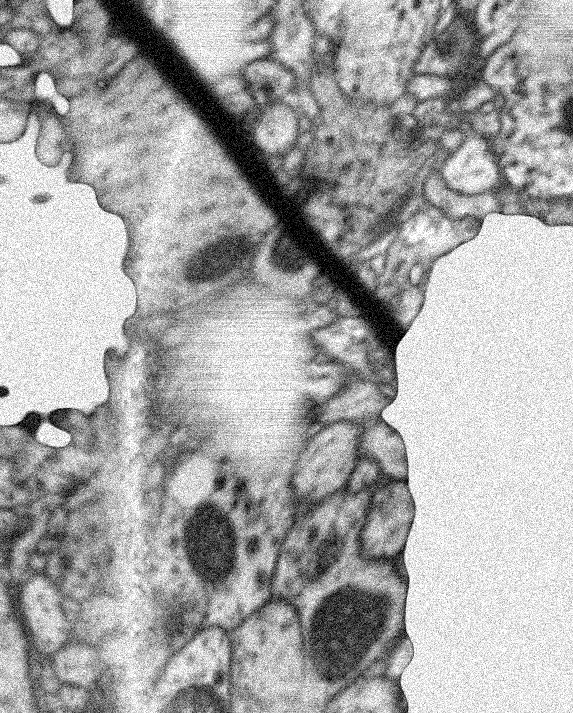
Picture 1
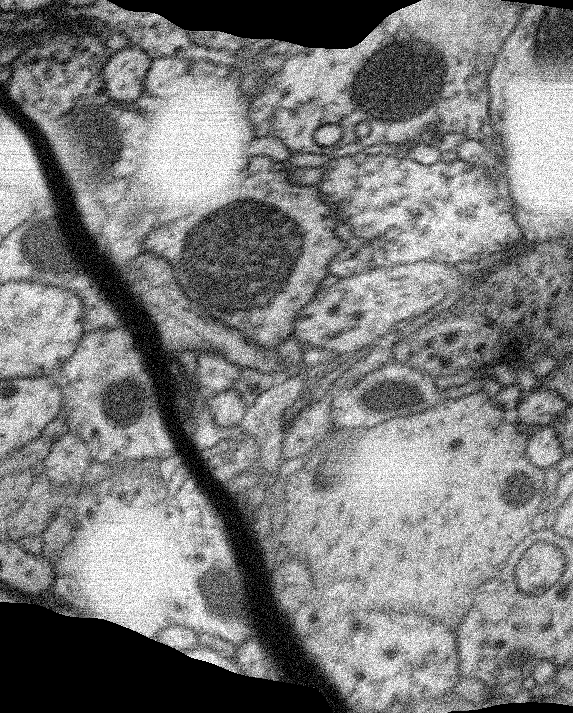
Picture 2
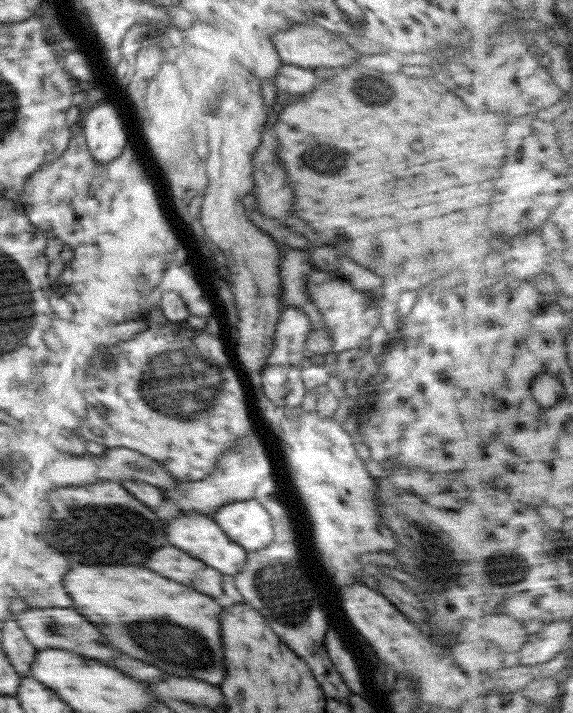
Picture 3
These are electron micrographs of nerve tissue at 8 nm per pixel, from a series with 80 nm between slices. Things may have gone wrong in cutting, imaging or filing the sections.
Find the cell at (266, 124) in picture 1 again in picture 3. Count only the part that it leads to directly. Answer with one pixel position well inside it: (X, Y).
(255, 50)

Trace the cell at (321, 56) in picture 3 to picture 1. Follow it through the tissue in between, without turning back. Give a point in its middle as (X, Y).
(268, 80)

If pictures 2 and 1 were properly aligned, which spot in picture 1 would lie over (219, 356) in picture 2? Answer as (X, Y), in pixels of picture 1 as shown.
(319, 370)

